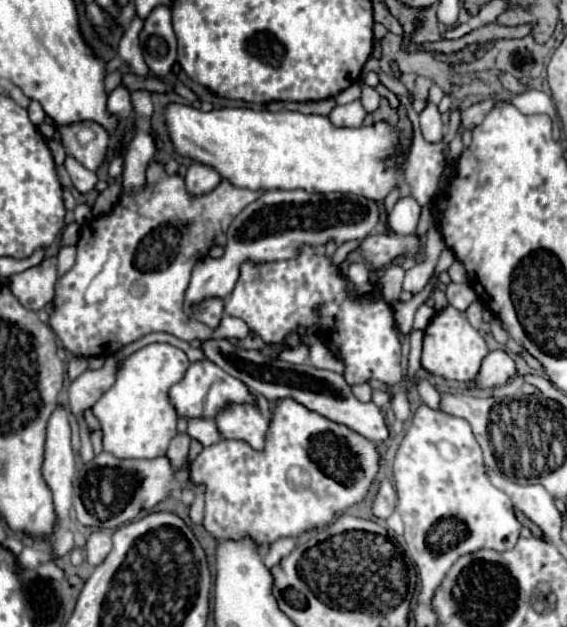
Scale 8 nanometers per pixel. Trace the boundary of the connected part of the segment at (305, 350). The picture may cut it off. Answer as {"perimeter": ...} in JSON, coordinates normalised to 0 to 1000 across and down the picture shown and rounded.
{"perimeter":[[[531,549],[522,557],[503,557],[492,566],[490,573],[513,581],[531,581],[538,577],[545,566],[545,552]]]}

